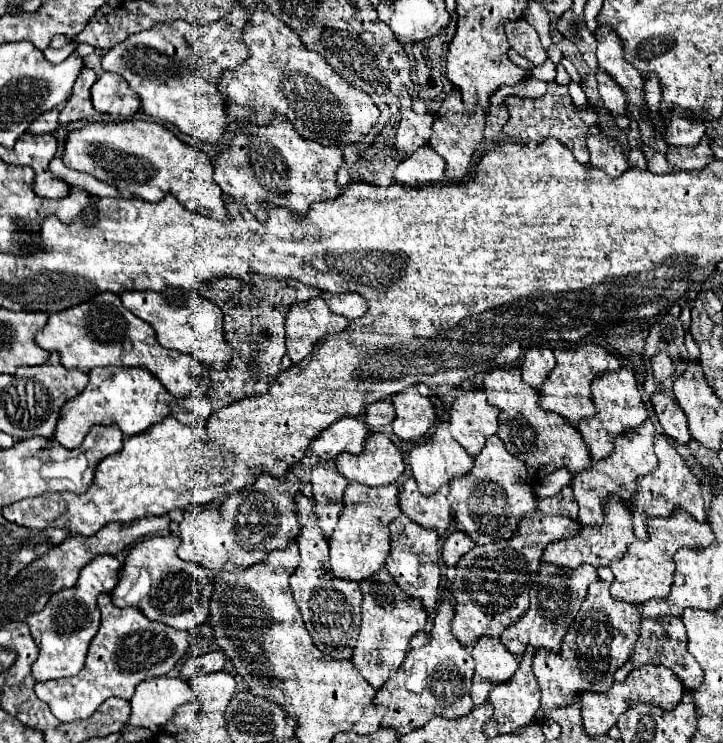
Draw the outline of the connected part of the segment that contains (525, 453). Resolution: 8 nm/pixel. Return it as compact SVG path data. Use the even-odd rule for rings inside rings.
M498 368L486 374L484 378L484 390L488 396L488 402L500 408L500 422L498 422L498 436L504 440L506 450L520 458L526 464L526 470L534 478L544 478L550 472L558 468L568 468L568 472L574 476L586 468L590 468L592 458L588 452L586 442L582 440L582 434L568 424L560 414L544 412L540 406L540 392L522 382L520 368Z

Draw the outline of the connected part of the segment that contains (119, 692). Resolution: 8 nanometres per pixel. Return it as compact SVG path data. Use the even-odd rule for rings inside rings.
M110 594L98 596L98 608L102 612L102 626L96 638L92 638L84 670L76 676L38 682L34 686L36 696L44 700L52 708L52 714L56 714L56 718L62 722L90 718L96 708L112 696L130 700L138 682L168 674L180 656L188 650L188 632L152 622L136 608L116 608Z

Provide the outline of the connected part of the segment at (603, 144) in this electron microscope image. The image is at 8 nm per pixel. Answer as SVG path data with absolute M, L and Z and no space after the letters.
M604 134L588 136L586 142L590 150L590 162L594 168L604 170L608 176L620 176L624 170L630 168L628 160L622 154L622 148L606 140Z

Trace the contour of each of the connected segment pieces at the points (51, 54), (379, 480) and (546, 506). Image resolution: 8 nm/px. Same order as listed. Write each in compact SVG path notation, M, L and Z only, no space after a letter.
M64 46L64 50L46 48L46 50L44 50L44 56L46 56L52 64L60 64L60 62L64 62L64 60L72 54L72 50L74 50L74 46Z
M372 432L364 442L360 454L340 454L336 458L336 470L346 478L366 486L386 486L398 480L404 472L404 460L394 442L382 434Z
M564 486L552 498L538 500L536 508L544 514L558 514L558 516L566 516L572 520L576 520L576 514L578 514L578 504L576 504L576 498L572 494L572 486Z

